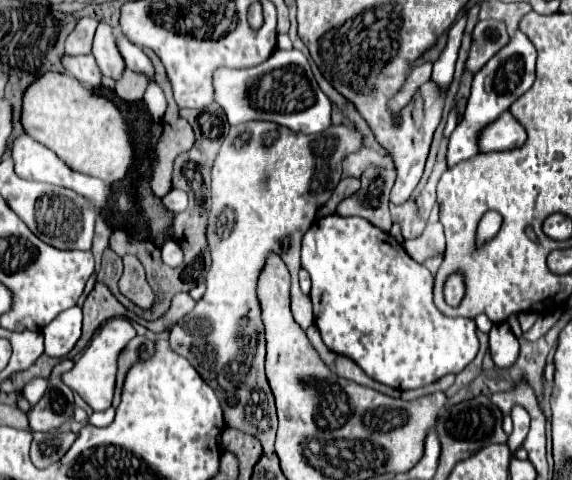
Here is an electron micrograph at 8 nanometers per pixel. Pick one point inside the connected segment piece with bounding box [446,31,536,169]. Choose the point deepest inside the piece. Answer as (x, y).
(510, 72)

